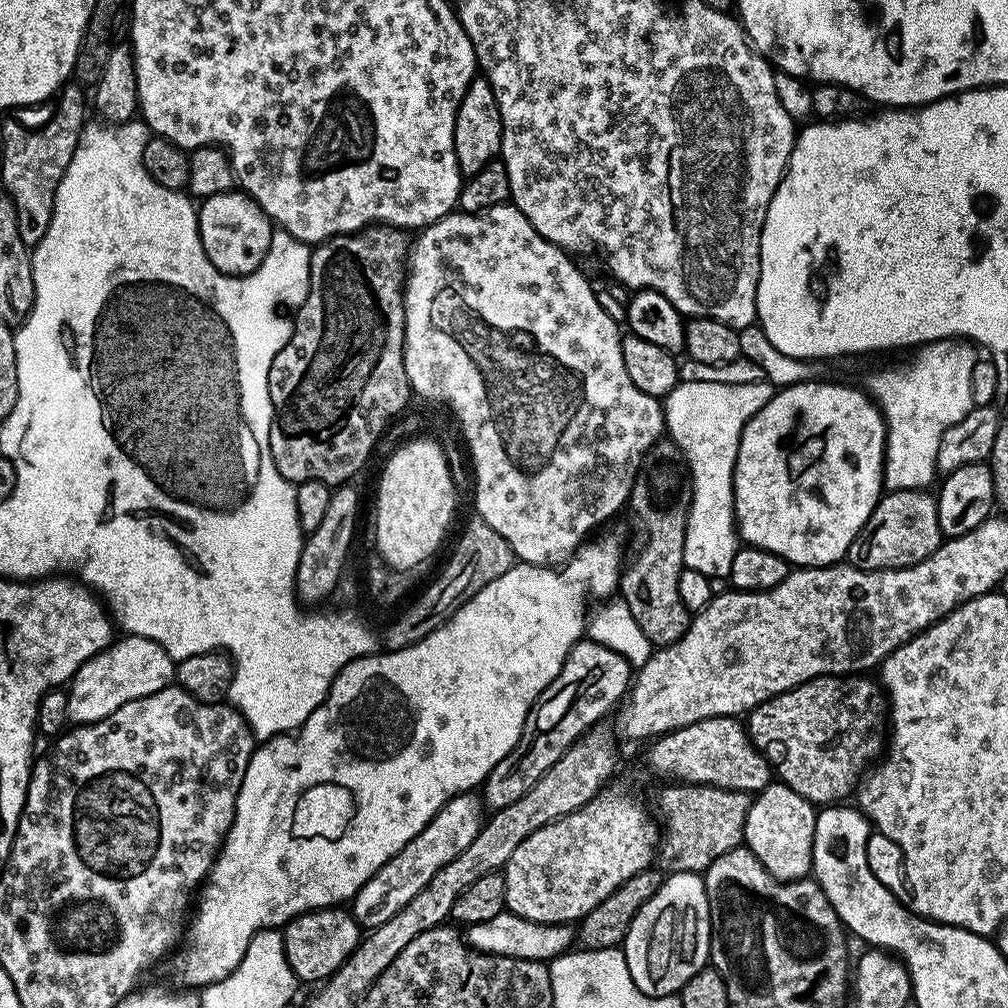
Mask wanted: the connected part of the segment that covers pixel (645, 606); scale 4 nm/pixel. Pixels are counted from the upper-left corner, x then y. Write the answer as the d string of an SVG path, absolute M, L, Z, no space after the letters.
M661 438L653 444L644 455L644 462L632 487L632 497L627 507L636 515L636 524L644 535L644 541L636 552L636 557L627 561L626 567L619 573L619 595L624 604L630 606L630 614L634 614L634 622L642 626L642 634L650 638L656 648L664 648L667 644L678 642L686 634L690 623L690 613L678 594L678 578L685 568L683 564L683 546L685 545L687 515L690 514L692 498L691 474L688 471L686 458L682 450L669 438Z

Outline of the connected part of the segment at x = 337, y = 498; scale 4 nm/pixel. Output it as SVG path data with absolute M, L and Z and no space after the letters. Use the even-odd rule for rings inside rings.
M347 483L333 487L330 507L318 530L307 533L296 571L296 594L301 605L316 606L319 600L327 601L339 574L346 569L348 551L356 536L356 523L360 520L360 492L352 487L356 486Z

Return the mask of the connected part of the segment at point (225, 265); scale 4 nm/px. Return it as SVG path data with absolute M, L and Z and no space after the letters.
M233 190L203 197L198 208L198 215L200 218L200 241L204 247L206 258L210 258L212 265L223 276L248 276L258 270L258 266L264 261L270 250L274 225L268 219L268 215L249 196L239 190Z

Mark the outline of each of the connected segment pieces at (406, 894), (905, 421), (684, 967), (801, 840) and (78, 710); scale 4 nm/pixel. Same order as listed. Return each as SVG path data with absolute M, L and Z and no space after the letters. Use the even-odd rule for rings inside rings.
M475 791L463 792L446 802L426 830L422 830L422 834L418 834L418 838L410 841L401 852L394 854L394 858L390 858L390 862L386 862L386 866L371 876L352 897L350 911L361 929L371 930L382 926L382 922L390 922L390 918L394 918L394 914L414 898L414 894L421 892L426 882L430 882L446 862L454 862L454 858L458 858L458 854L478 838L480 825L485 819L486 805Z
M960 338L935 340L933 344L923 345L919 349L913 364L905 368L884 368L876 372L868 380L866 391L876 401L884 414L884 488L888 492L902 490L924 490L928 483L938 476L936 459L938 458L938 442L942 442L942 434L954 422L962 422L966 414L973 408L970 394L970 374L974 374L974 366L978 359L977 345L965 342Z
M674 872L663 886L634 914L622 951L634 986L647 996L670 996L694 978L710 960L712 919L704 889L703 875L694 872Z
M773 782L755 793L746 814L743 843L775 880L802 880L812 871L812 843L817 809L783 782Z
M127 634L113 639L108 647L92 656L76 671L67 689L70 710L68 719L73 725L93 724L118 710L126 702L158 694L176 679L177 661L158 642Z

